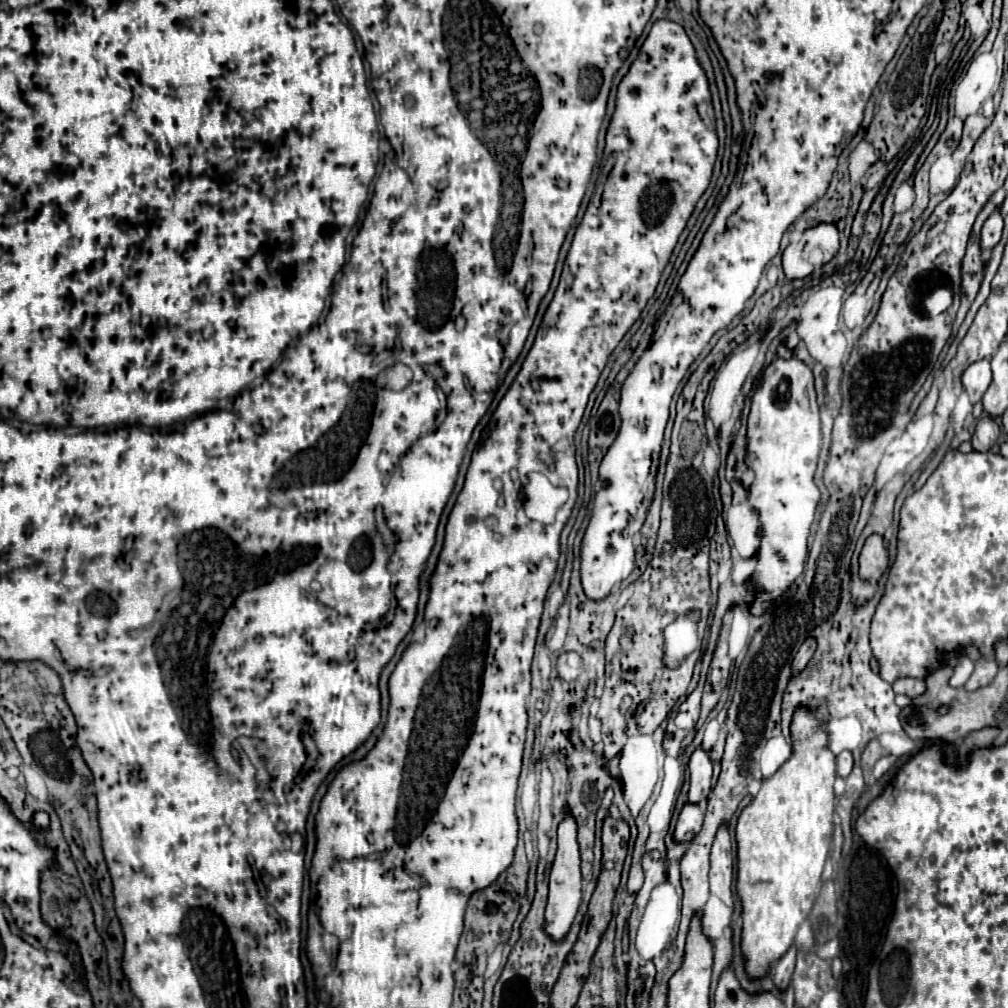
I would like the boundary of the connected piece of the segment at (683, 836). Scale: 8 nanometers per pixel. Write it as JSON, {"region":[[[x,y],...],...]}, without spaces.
{"region":[[[686,803],[678,815],[674,839],[676,841],[690,841],[702,827],[704,821],[704,807],[700,803]]]}

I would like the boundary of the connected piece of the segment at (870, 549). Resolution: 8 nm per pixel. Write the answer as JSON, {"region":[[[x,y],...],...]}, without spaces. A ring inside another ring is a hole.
{"region":[[[872,533],[860,553],[860,575],[862,579],[880,579],[888,569],[888,545],[882,535]]]}

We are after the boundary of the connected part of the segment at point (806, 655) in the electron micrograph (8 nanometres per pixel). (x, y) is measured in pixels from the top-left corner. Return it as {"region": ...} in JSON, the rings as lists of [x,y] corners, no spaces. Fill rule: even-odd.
{"region":[[[808,637],[808,639],[802,643],[800,651],[796,653],[796,657],[794,657],[794,661],[792,661],[792,677],[800,675],[800,673],[806,669],[806,665],[810,663],[814,651],[816,651],[816,641],[814,641],[812,637]]]}

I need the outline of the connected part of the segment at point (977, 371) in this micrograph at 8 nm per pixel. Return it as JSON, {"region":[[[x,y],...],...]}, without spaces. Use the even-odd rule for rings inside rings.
{"region":[[[988,359],[972,363],[972,367],[968,367],[968,371],[964,371],[964,375],[962,375],[962,385],[964,385],[972,405],[982,399],[982,395],[990,387],[990,383],[992,383],[992,369],[990,369]]]}

